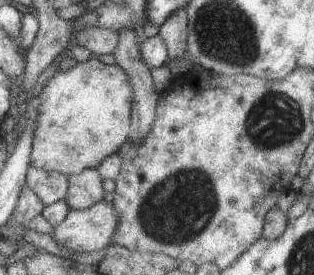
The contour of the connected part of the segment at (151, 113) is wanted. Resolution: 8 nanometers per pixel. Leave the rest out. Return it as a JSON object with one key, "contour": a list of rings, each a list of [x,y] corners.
{"contour":[[[131,26],[118,31],[118,42],[112,54],[114,63],[125,72],[132,91],[130,133],[127,141],[140,140],[154,120],[158,93],[153,89],[148,67],[141,60]]]}

